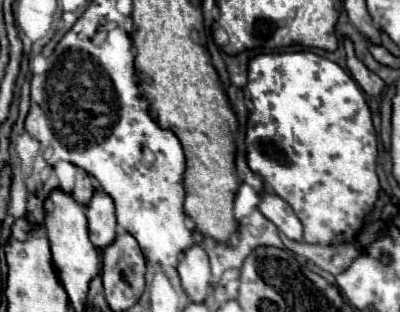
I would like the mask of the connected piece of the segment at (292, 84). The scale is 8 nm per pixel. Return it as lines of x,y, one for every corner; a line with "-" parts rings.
288,52
288,54
262,54
250,60
248,64
248,92
250,92
250,100
254,104
254,108
250,110
250,120
248,120
248,132
246,132
246,148
248,148
248,166
252,172
260,174
264,184
278,194
284,202
290,204
290,208
294,210
294,214
300,218
302,226
304,226
304,240
310,244
334,244
334,242
352,242
356,238
358,228
364,226
364,216
370,214
370,210
374,208
374,202
378,198
378,190
380,190
380,182
378,182
378,174
376,173
376,160
378,157
376,132
372,126
372,118
370,118
370,108
358,88
358,84
352,80
352,76
340,68
338,64
334,64
328,58
322,58
318,54
312,52

